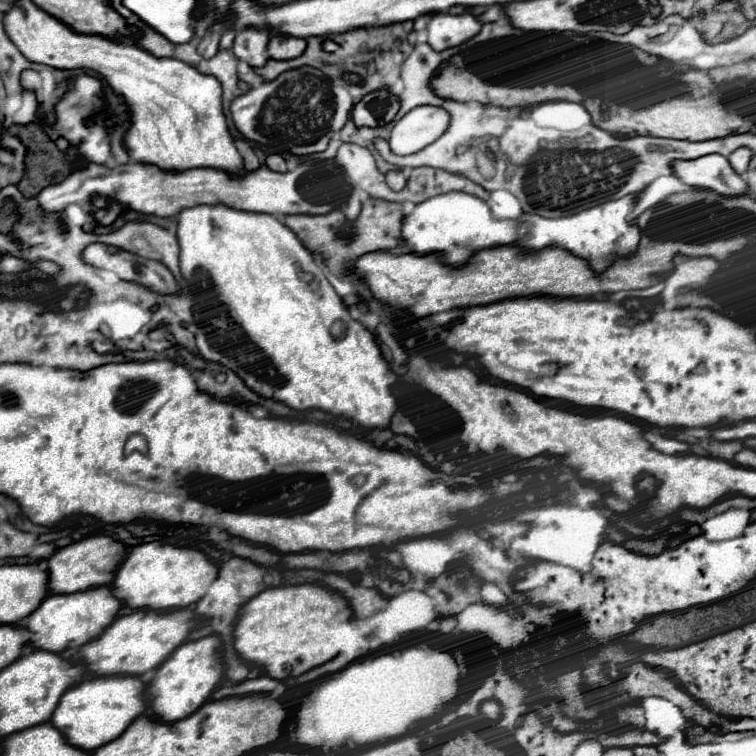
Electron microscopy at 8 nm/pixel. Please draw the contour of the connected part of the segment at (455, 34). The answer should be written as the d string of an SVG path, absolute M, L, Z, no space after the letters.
M439 12L429 18L427 32L429 32L431 48L441 52L471 40L471 36L477 36L481 32L481 22L477 22L475 16L469 12L463 16L451 16Z

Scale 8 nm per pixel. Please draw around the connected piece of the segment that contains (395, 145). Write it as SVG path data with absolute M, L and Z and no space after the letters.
M417 106L395 122L389 146L395 154L415 154L433 144L449 124L451 116L439 106Z

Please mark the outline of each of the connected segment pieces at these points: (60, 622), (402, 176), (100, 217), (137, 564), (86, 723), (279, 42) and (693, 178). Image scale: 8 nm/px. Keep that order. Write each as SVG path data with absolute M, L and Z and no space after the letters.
M111 586L89 588L87 592L73 592L71 596L47 596L45 602L23 620L23 626L29 628L31 644L49 652L65 652L71 648L79 648L79 644L87 644L87 640L95 640L111 620L123 610L123 604L111 596Z
M391 170L391 172L387 172L387 184L393 190L401 190L407 184L407 174L403 170Z
M109 200L109 206L107 206L105 210L97 210L97 212L95 212L95 218L97 218L97 222L99 222L99 224L109 226L109 224L113 224L113 222L115 222L115 218L119 216L119 212L121 212L119 202Z
M161 542L139 544L131 548L127 560L119 566L113 592L131 608L175 610L195 604L215 581L215 564L197 548L179 548Z
M139 676L87 678L61 696L51 722L59 732L65 734L71 746L93 752L95 748L115 740L115 736L121 736L127 730L127 724L147 710L147 704L143 704L143 684L145 682Z
M275 34L269 40L267 52L269 52L269 56L273 60L291 60L291 58L301 56L305 46L307 46L305 40L295 40L295 36L279 36L279 34Z
M719 154L701 156L695 160L675 160L671 168L681 182L697 188L709 188L723 196L739 196L747 190L743 176L739 176L731 168L729 160Z

